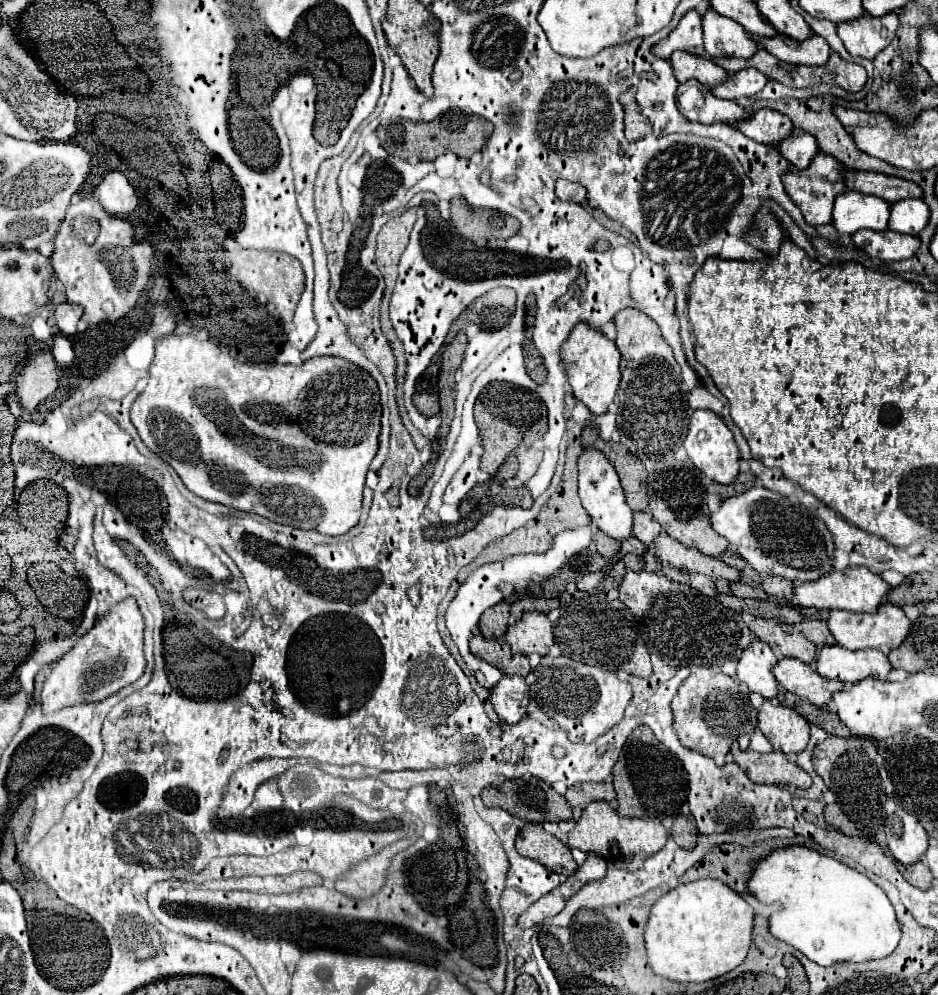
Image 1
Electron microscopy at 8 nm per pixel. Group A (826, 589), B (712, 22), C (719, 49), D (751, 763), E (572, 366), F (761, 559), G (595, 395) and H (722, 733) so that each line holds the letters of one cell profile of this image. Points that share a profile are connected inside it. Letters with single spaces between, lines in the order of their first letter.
A
B C
D
E G
F
H

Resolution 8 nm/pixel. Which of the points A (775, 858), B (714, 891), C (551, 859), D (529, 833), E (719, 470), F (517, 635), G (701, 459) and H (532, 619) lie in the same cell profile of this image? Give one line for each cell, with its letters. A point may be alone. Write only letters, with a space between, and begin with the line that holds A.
A
B
C D
E G
F H

